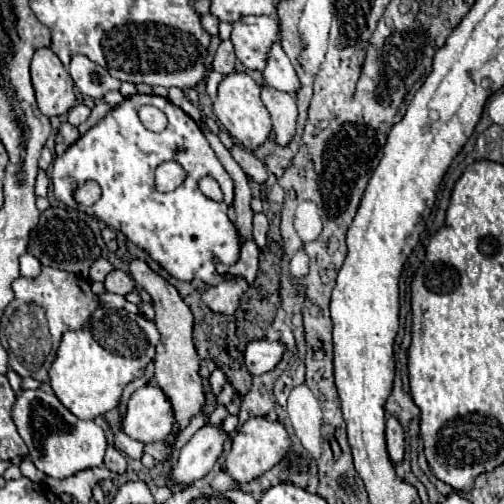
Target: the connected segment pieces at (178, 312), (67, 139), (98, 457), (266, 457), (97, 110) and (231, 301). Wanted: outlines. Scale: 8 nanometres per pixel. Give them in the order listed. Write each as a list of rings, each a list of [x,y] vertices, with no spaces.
[[[134,260],[130,264],[130,274],[134,282],[138,282],[152,296],[152,302],[156,308],[154,324],[160,332],[160,342],[156,346],[156,356],[154,356],[154,380],[170,398],[174,414],[176,414],[176,424],[180,430],[184,430],[190,418],[200,414],[200,408],[204,404],[204,384],[202,384],[202,378],[198,376],[200,360],[192,342],[192,324],[194,324],[192,312],[180,298],[178,290],[170,286],[164,278],[160,278],[156,272],[152,272],[146,262]]]
[[[64,122],[64,124],[60,126],[60,134],[64,136],[64,144],[66,144],[66,146],[70,146],[72,142],[76,142],[78,136],[80,136],[78,130],[76,130],[76,126],[72,126],[70,122]]]
[[[24,390],[12,406],[12,420],[40,472],[52,478],[68,478],[90,466],[102,466],[106,452],[104,430],[94,420],[76,418],[56,396],[48,396],[44,390]]]
[[[250,418],[232,436],[232,448],[224,460],[224,472],[228,472],[230,478],[238,484],[250,482],[276,466],[288,448],[290,438],[280,422],[268,422],[266,418]]]
[[[100,102],[100,104],[96,104],[96,106],[92,108],[92,114],[90,114],[90,118],[78,126],[80,134],[86,134],[86,130],[90,130],[90,128],[92,128],[92,126],[94,126],[98,120],[102,120],[102,118],[104,118],[104,114],[106,114],[108,110],[110,110],[110,106],[108,106],[106,102]]]
[[[240,276],[234,278],[226,278],[224,282],[208,288],[202,294],[202,300],[206,306],[210,306],[214,312],[222,312],[222,314],[234,314],[234,310],[238,308],[238,300],[244,294],[244,290],[248,288],[248,282]]]

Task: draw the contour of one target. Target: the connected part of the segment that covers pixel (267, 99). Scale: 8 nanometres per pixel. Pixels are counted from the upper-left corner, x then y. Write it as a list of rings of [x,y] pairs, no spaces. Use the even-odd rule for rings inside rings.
[[[262,86],[260,98],[262,98],[266,110],[272,116],[276,142],[278,144],[288,144],[290,138],[294,136],[296,116],[298,116],[294,98],[290,94],[286,94],[286,92],[280,92],[280,90],[272,88],[272,86]]]

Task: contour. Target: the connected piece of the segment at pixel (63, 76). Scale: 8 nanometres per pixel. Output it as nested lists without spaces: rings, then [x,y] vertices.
[[[40,48],[34,52],[32,66],[32,86],[36,90],[38,108],[44,116],[62,116],[68,112],[68,100],[70,108],[76,102],[74,86],[68,88],[70,74],[66,72],[60,58],[50,48]]]

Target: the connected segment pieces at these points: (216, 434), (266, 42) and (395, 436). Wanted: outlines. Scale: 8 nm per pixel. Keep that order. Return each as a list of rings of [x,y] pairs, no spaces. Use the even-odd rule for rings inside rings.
[[[202,426],[180,450],[178,462],[174,462],[174,466],[170,468],[168,472],[170,484],[190,486],[194,484],[194,480],[204,478],[212,470],[218,456],[222,454],[224,440],[226,434],[220,428]]]
[[[246,16],[232,24],[230,36],[236,58],[252,70],[262,70],[266,50],[278,40],[278,20],[272,16]]]
[[[388,416],[386,420],[386,446],[388,446],[388,456],[392,460],[392,464],[400,464],[402,456],[404,456],[404,432],[402,426],[396,418]]]

